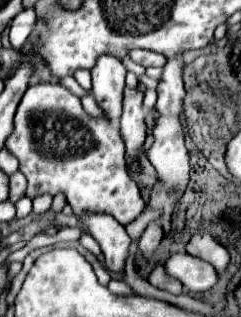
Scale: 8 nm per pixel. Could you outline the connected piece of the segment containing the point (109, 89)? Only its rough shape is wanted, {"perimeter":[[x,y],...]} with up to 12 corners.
{"perimeter":[[98,56],[92,92],[110,120],[122,114],[126,66]]}

